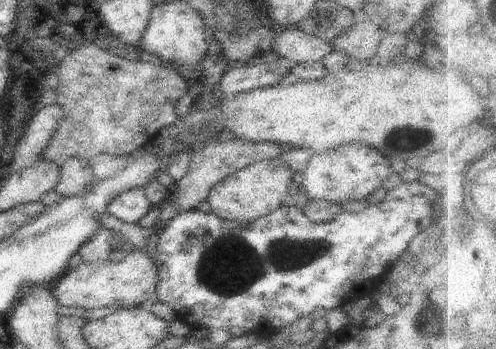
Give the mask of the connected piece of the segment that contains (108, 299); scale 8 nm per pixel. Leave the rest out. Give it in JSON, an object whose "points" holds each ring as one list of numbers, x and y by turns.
{"points":[[127,244,124,247,125,255,118,260,113,257,103,262,86,263,81,262,80,265,69,269,54,283,50,288,52,295,58,301,58,305,64,307,85,307,85,309,96,309,98,307,110,307,115,305,119,308,139,307,143,303,149,305,159,301,158,288,160,285,159,268,152,261,149,255,142,250,138,250,134,246]]}

